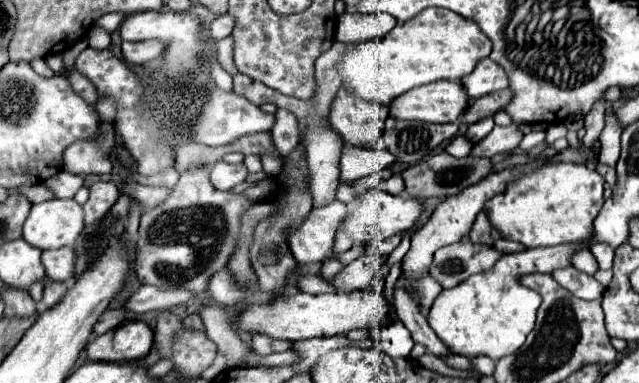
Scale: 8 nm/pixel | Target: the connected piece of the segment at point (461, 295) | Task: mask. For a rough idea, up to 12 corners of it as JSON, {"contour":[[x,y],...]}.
{"contour":[[562,244],[504,254],[442,290],[428,324],[452,354],[510,356],[542,302],[518,284],[572,265]]}

